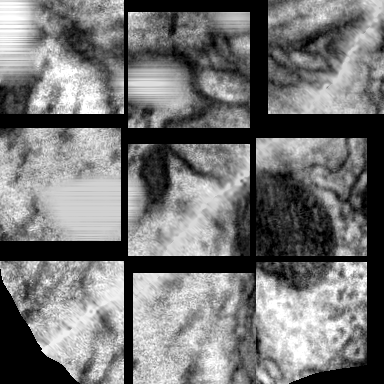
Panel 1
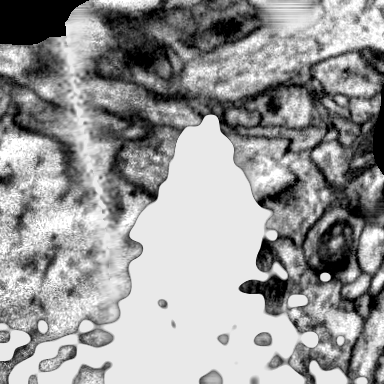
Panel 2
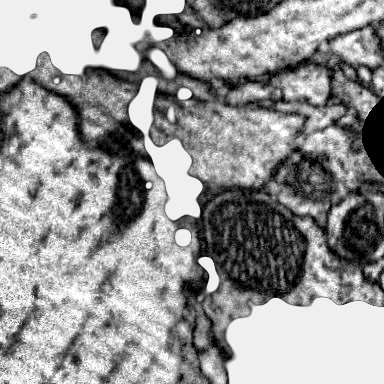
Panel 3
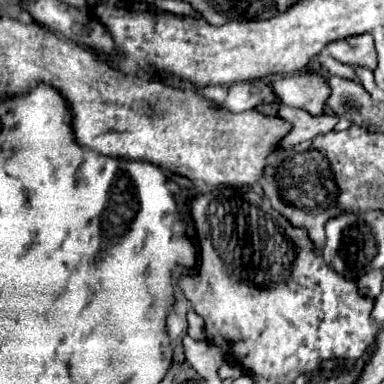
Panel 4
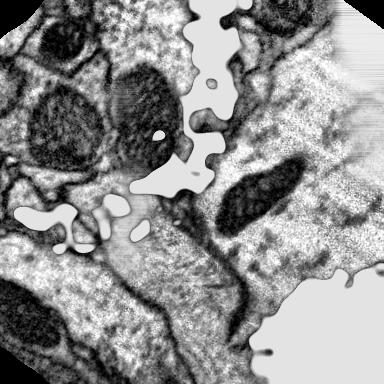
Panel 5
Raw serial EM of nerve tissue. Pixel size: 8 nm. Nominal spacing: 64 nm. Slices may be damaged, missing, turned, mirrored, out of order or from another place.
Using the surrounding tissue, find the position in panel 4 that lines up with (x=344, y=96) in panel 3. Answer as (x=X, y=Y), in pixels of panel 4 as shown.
(x=348, y=103)

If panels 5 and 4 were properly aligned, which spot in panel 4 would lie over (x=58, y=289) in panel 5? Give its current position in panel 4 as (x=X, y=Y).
(x=223, y=43)

